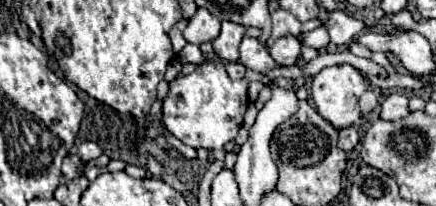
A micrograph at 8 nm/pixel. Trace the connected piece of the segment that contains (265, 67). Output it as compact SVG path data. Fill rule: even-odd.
M243 38L241 46L239 46L239 52L241 52L241 58L239 62L249 68L249 70L255 70L259 74L267 74L269 70L273 68L281 68L265 48L259 46L257 38Z

